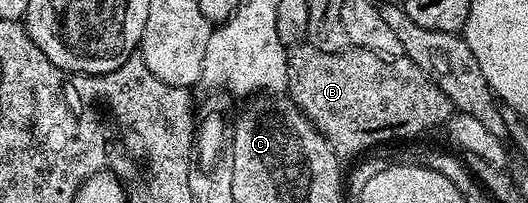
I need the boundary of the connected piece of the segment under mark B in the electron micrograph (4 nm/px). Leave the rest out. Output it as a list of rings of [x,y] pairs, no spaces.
[[[306,43],[294,46],[287,54],[286,92],[295,106],[314,123],[315,130],[331,144],[335,156],[340,159],[358,158],[371,151],[366,149],[382,141],[391,141],[394,137],[415,137],[434,125],[446,126],[453,115],[453,106],[445,91],[438,89],[423,74],[421,67],[417,67],[417,63],[404,56],[388,59],[373,50],[352,47],[330,53],[317,51],[317,47]]]

